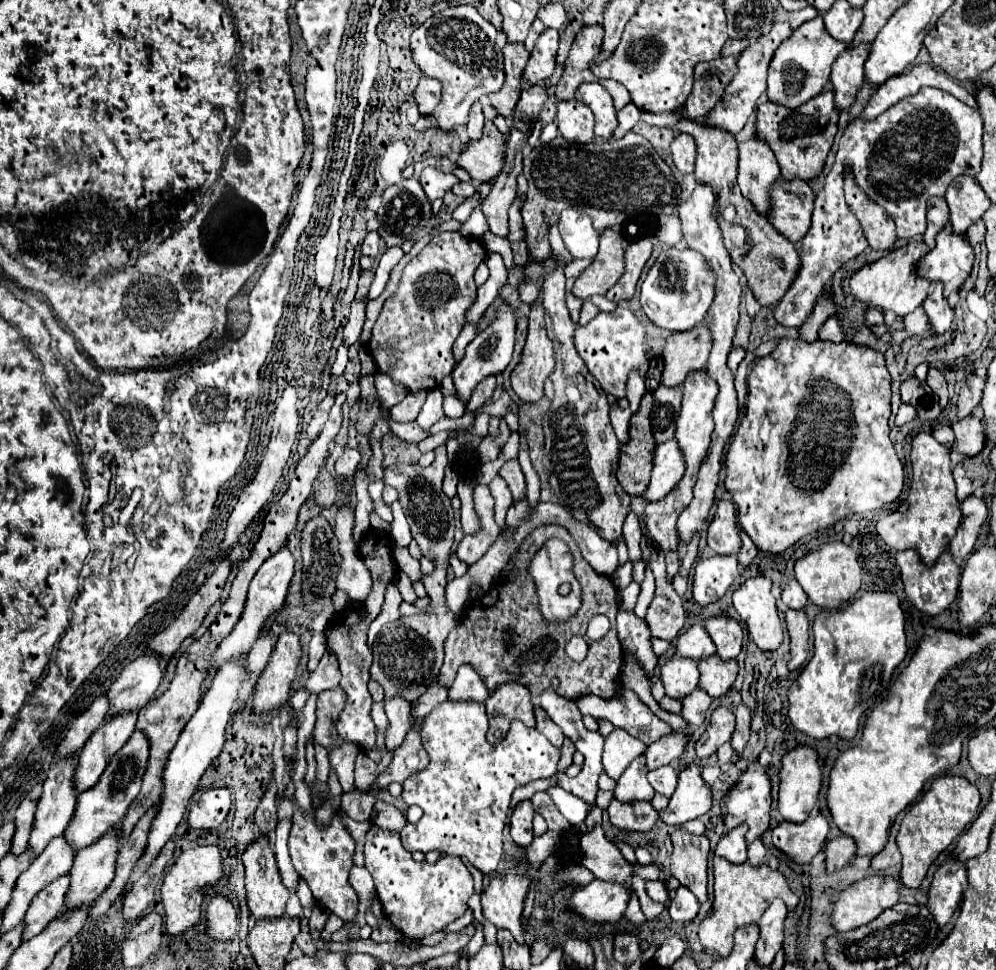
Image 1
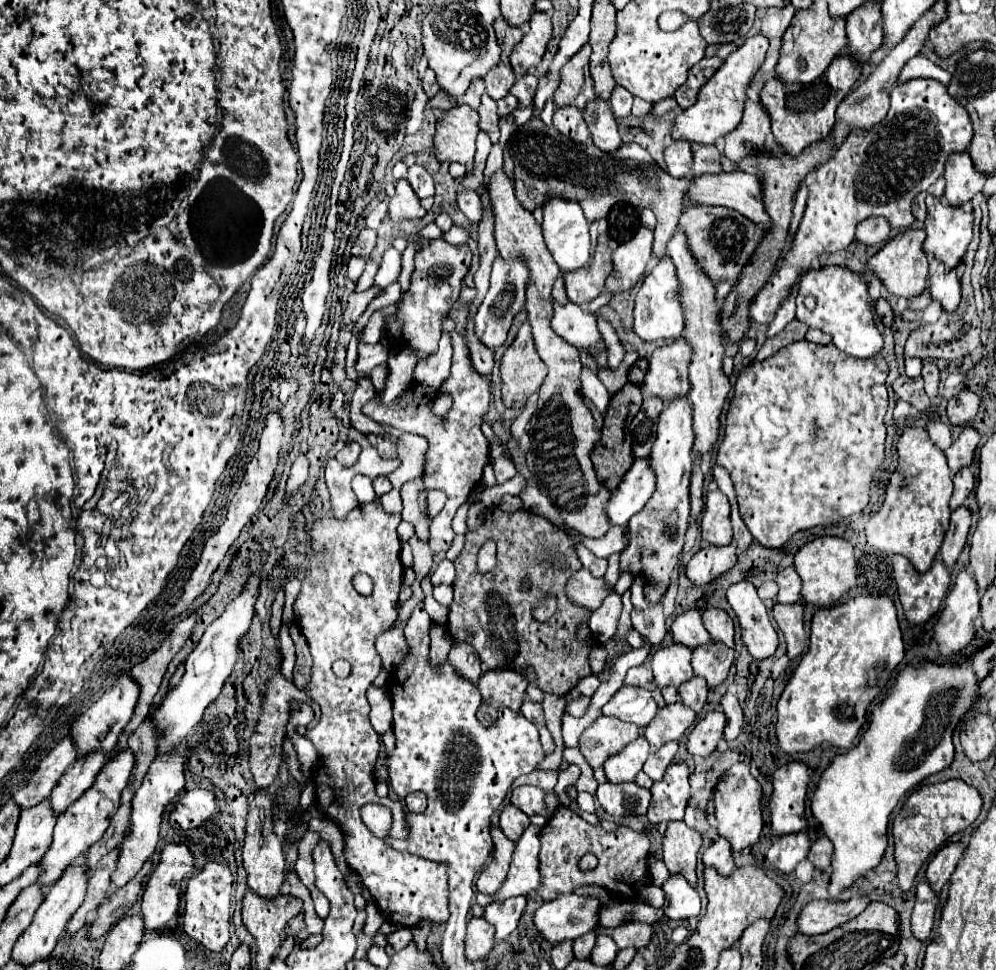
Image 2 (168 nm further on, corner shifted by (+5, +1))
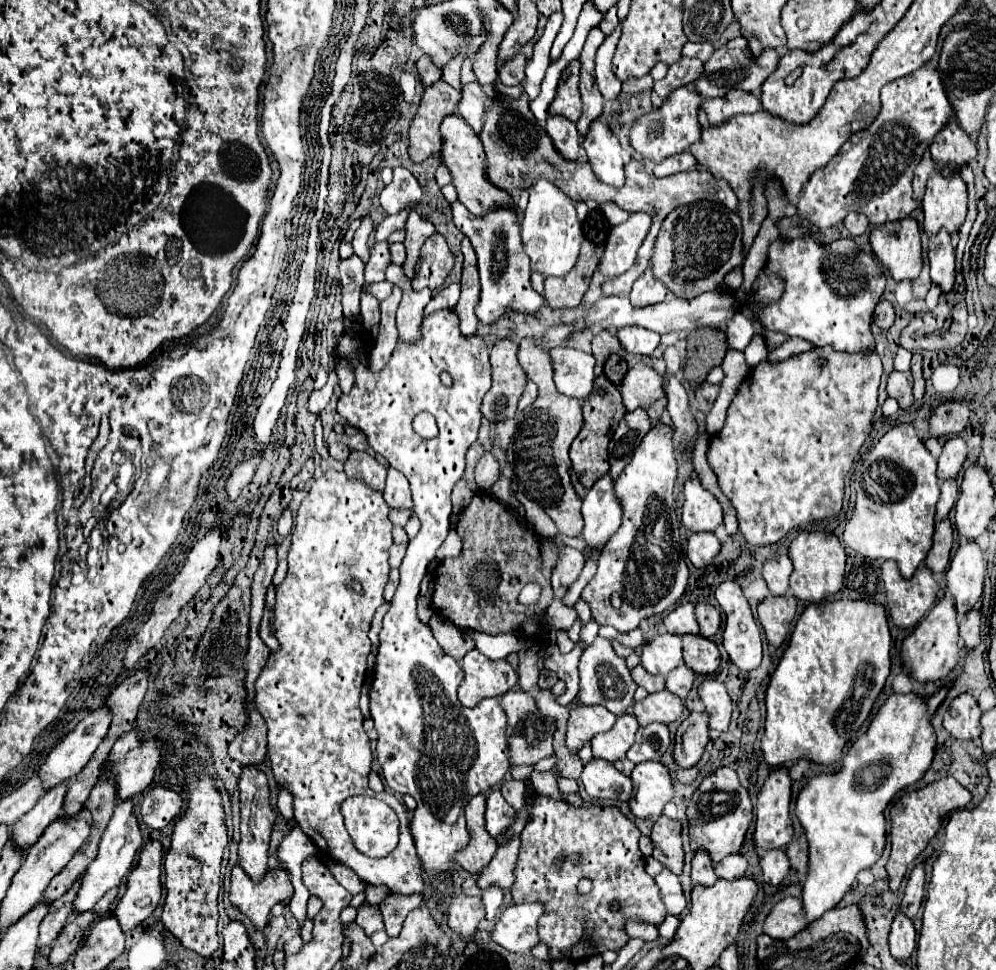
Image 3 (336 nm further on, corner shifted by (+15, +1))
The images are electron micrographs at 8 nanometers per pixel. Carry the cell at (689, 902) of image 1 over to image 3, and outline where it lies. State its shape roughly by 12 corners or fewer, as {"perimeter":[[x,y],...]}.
{"perimeter":[[669,869],[655,877],[669,915],[687,907],[679,877]]}

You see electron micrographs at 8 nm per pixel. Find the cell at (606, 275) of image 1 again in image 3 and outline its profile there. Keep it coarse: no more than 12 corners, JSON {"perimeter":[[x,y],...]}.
{"perimeter":[[583,241],[577,267],[547,277],[543,297],[551,309],[579,307],[597,269],[595,245]]}

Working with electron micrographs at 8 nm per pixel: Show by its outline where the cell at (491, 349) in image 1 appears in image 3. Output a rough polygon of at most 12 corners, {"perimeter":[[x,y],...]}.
{"perimeter":[[451,205],[481,275],[483,325],[545,299],[529,283],[517,207]]}

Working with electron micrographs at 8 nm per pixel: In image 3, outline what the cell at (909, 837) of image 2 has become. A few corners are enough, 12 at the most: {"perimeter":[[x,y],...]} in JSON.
{"perimeter":[[953,777],[901,795],[891,807],[893,893],[943,817],[971,793]]}

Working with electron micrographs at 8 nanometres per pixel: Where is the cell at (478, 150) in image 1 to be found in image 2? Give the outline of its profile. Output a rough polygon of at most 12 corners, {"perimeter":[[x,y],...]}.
{"perimeter":[[453,107],[437,123],[435,155],[473,167],[479,113]]}

